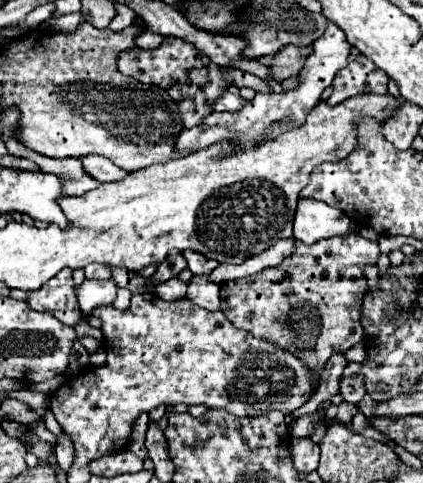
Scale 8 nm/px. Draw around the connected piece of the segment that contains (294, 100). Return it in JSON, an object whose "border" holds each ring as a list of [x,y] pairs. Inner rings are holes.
{"border":[[[328,20],[324,34],[318,40],[312,42],[312,54],[308,56],[306,66],[298,74],[296,88],[284,90],[280,94],[256,92],[256,96],[252,100],[248,100],[246,106],[238,112],[210,112],[206,118],[202,118],[202,124],[188,128],[188,130],[182,130],[180,140],[176,140],[176,142],[180,142],[180,150],[188,148],[188,150],[196,152],[196,150],[204,150],[204,148],[208,148],[208,146],[212,146],[220,140],[238,140],[238,142],[242,142],[242,146],[254,146],[256,142],[260,142],[266,136],[266,130],[274,122],[280,122],[280,120],[290,118],[290,116],[296,118],[296,124],[304,122],[308,112],[320,102],[322,90],[326,86],[330,86],[336,72],[348,64],[350,48],[352,46],[348,44],[346,34],[332,20]]]}

